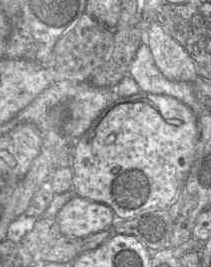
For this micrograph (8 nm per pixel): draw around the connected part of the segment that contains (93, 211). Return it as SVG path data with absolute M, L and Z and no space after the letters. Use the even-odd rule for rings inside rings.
M75 196L56 215L61 235L83 239L112 228L116 217L106 204Z

